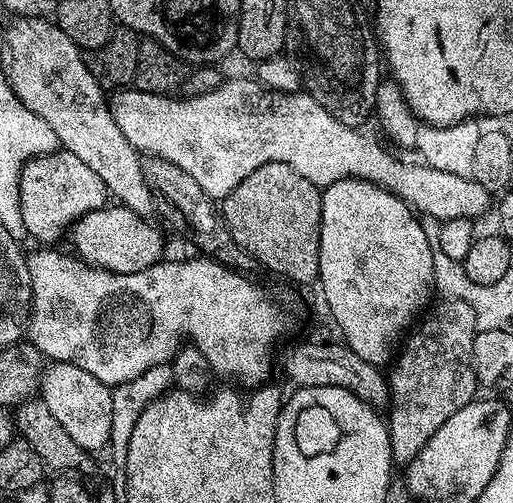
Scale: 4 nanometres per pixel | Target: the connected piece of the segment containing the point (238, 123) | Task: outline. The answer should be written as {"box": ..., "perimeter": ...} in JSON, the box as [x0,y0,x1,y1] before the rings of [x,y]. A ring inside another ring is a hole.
{"box":[109,77,493,221],"perimeter":[[[254,77],[247,80],[228,79],[213,89],[213,93],[179,98],[154,95],[138,89],[119,89],[110,96],[109,102],[121,133],[129,137],[136,151],[144,156],[156,155],[185,169],[185,173],[189,173],[189,177],[193,177],[193,181],[197,181],[197,185],[201,185],[201,189],[205,189],[205,193],[209,193],[216,201],[223,200],[237,185],[241,185],[241,181],[245,181],[253,169],[261,169],[261,165],[270,163],[284,163],[289,165],[289,169],[297,169],[301,177],[309,177],[309,181],[321,189],[342,179],[364,179],[393,193],[420,216],[428,215],[440,221],[451,218],[478,220],[478,215],[486,213],[491,199],[493,203],[492,192],[477,185],[471,176],[457,177],[457,173],[433,169],[422,161],[406,163],[403,159],[397,159],[373,136],[366,135],[366,130],[341,125],[333,113],[317,105],[314,97],[302,90],[274,91]]]}

